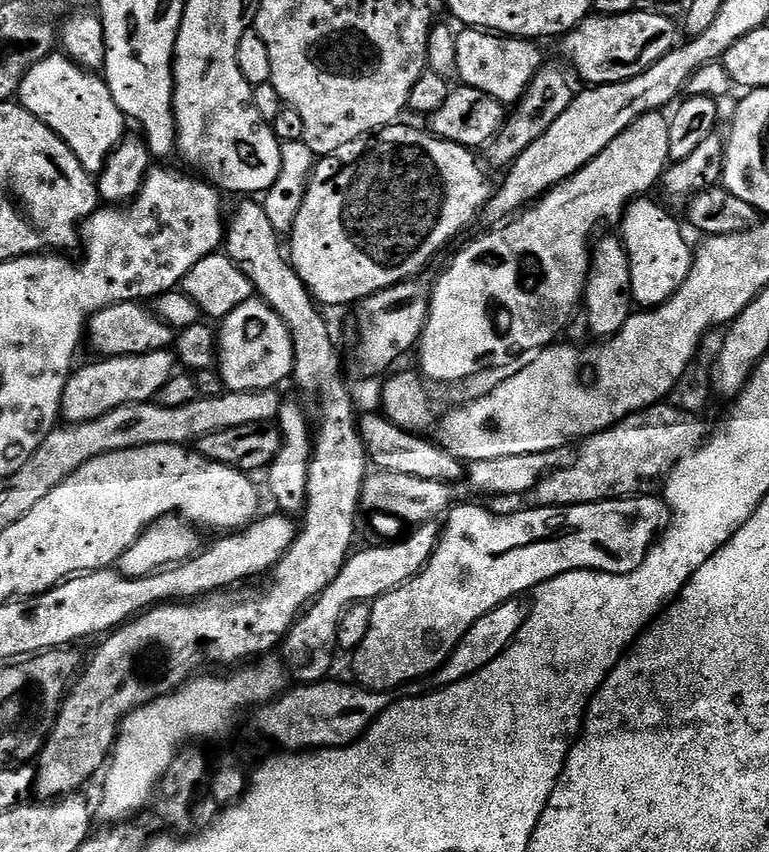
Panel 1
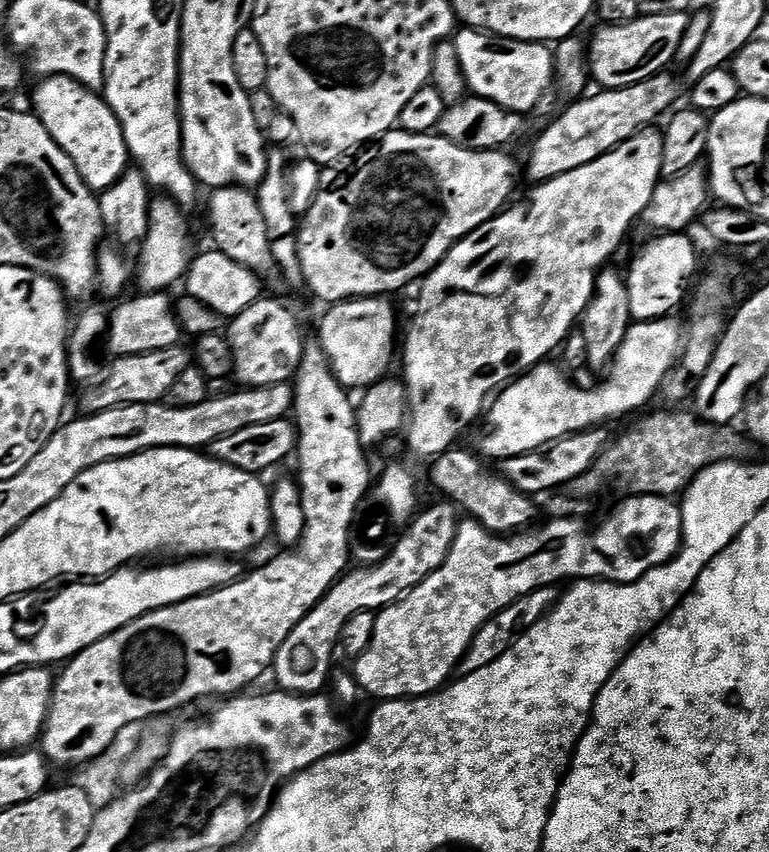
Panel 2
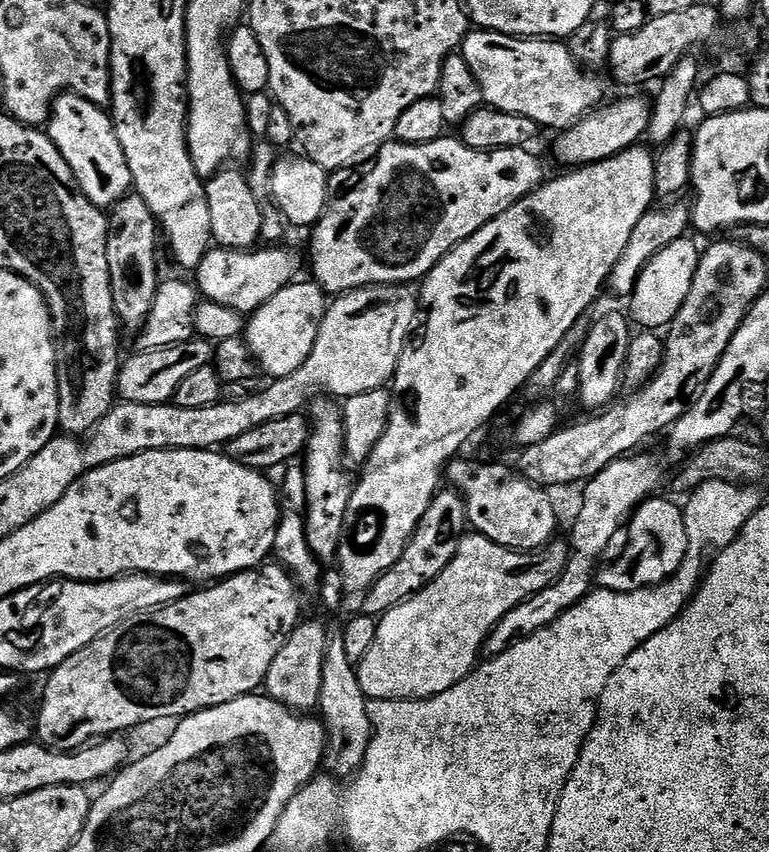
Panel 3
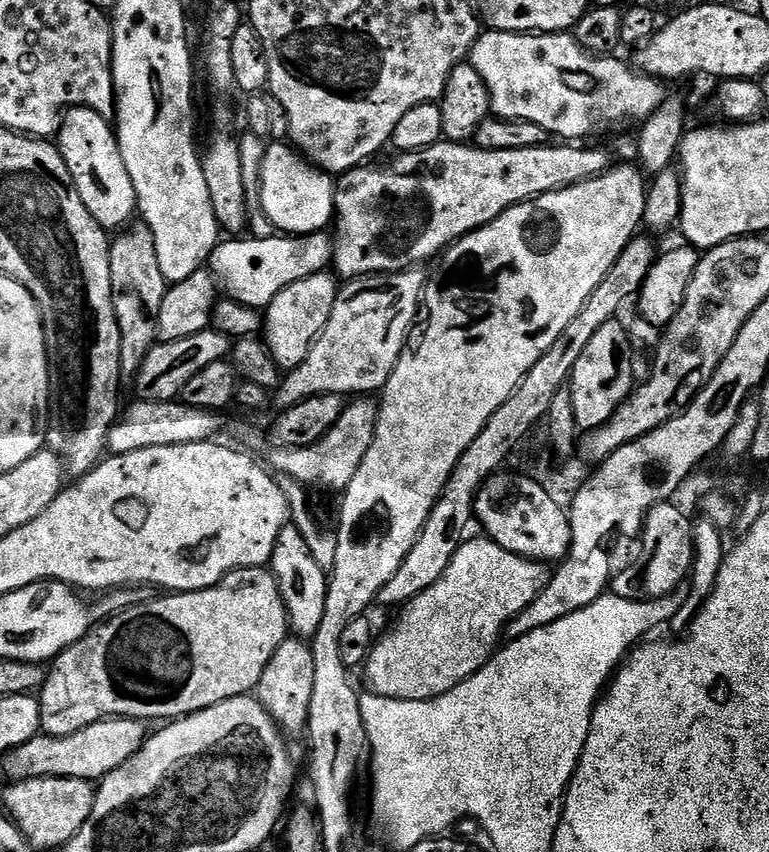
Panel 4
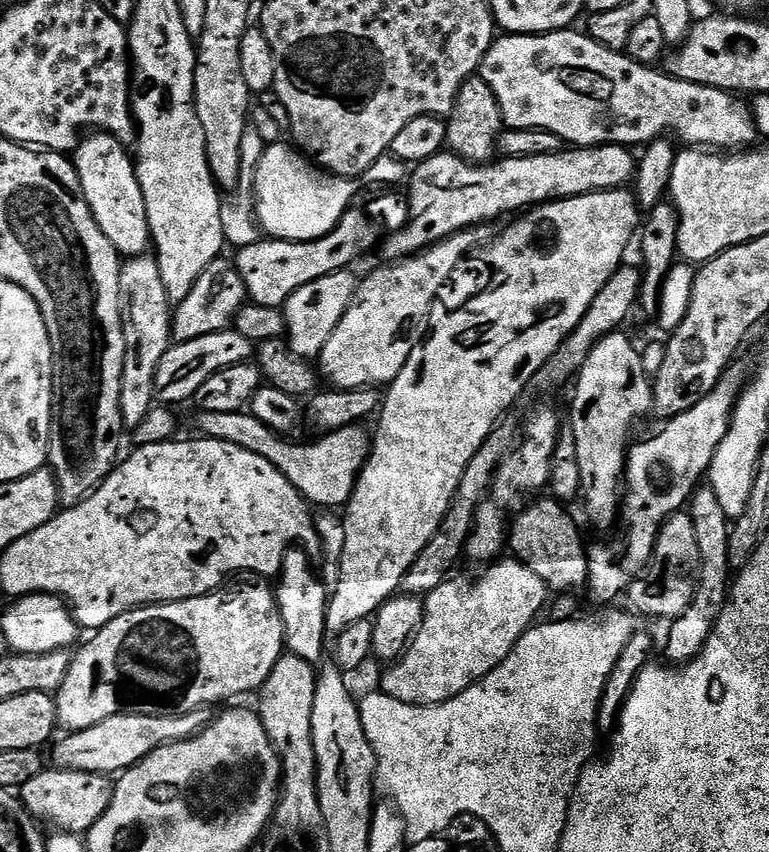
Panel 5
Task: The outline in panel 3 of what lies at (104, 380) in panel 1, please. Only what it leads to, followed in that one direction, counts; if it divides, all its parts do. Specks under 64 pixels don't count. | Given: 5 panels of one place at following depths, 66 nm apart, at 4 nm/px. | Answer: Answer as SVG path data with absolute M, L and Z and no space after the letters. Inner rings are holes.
M193 338L165 348L140 350L137 356L123 361L118 377L118 392L130 404L167 404L171 401L178 386L194 370L212 364L214 360L214 344L210 340Z

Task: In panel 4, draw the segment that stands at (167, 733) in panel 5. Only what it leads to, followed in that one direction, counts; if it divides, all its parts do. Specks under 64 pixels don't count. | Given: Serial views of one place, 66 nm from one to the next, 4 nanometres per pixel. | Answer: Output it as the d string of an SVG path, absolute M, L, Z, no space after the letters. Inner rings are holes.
M105 718L70 736L41 734L3 757L4 772L12 782L46 778L78 778L99 782L140 752L150 736L150 732L144 728L147 727L142 720Z

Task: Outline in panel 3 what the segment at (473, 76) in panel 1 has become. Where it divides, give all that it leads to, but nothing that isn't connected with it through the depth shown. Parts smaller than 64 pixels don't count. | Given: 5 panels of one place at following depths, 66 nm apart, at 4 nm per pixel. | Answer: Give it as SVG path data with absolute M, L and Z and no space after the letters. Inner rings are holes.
M472 30L464 39L462 55L466 58L474 78L478 78L478 86L482 86L484 104L487 107L497 108L499 112L506 114L522 114L541 129L572 128L589 112L601 107L606 100L603 86L592 77L595 75L577 64L567 43L556 38L521 38L501 32Z

